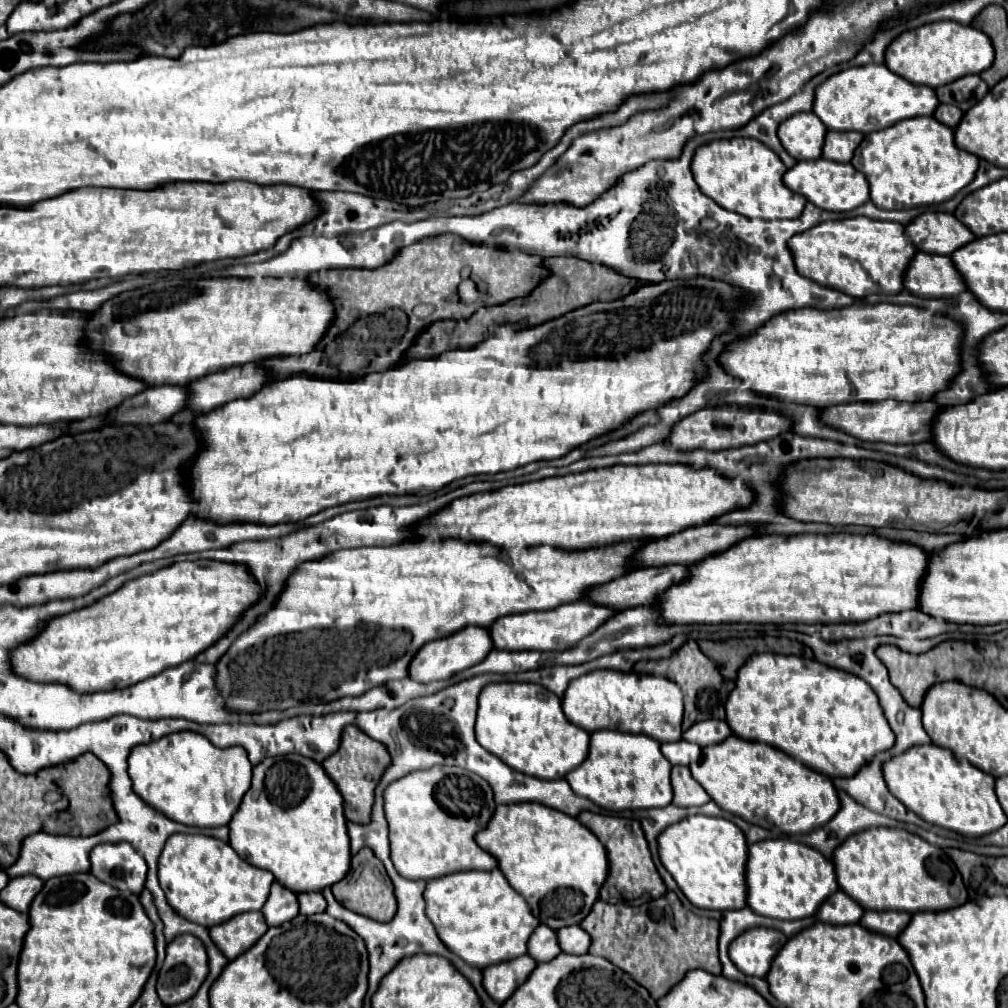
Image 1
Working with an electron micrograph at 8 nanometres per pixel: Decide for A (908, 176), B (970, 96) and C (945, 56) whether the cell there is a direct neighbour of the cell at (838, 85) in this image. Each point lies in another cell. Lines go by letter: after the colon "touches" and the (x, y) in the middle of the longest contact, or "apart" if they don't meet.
A: touches (897, 122)
B: touches (936, 96)
C: touches (906, 79)

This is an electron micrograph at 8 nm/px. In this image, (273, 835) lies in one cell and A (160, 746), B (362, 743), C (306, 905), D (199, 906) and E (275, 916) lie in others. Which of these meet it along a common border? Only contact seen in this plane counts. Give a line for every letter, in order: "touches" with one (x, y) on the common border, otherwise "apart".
A: touches (242, 796)
B: touches (338, 789)
C: touches (309, 891)
D: touches (250, 863)
E: touches (286, 886)

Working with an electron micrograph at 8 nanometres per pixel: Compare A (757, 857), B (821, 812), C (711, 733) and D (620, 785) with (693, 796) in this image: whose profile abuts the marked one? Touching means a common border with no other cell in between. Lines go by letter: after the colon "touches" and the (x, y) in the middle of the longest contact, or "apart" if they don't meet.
A: apart
B: touches (699, 783)
C: apart
D: touches (670, 784)

